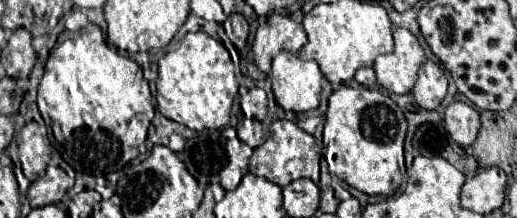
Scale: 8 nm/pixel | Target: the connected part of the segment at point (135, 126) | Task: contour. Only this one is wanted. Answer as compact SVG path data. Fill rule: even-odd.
M90 23L76 33L64 31L58 37L56 47L50 51L45 69L38 87L37 106L47 127L51 127L56 141L62 144L66 139L62 157L74 171L100 177L112 171L120 171L138 157L140 145L146 141L146 131L154 117L150 87L142 77L142 67L130 57L122 57L116 49L108 47L98 25Z

